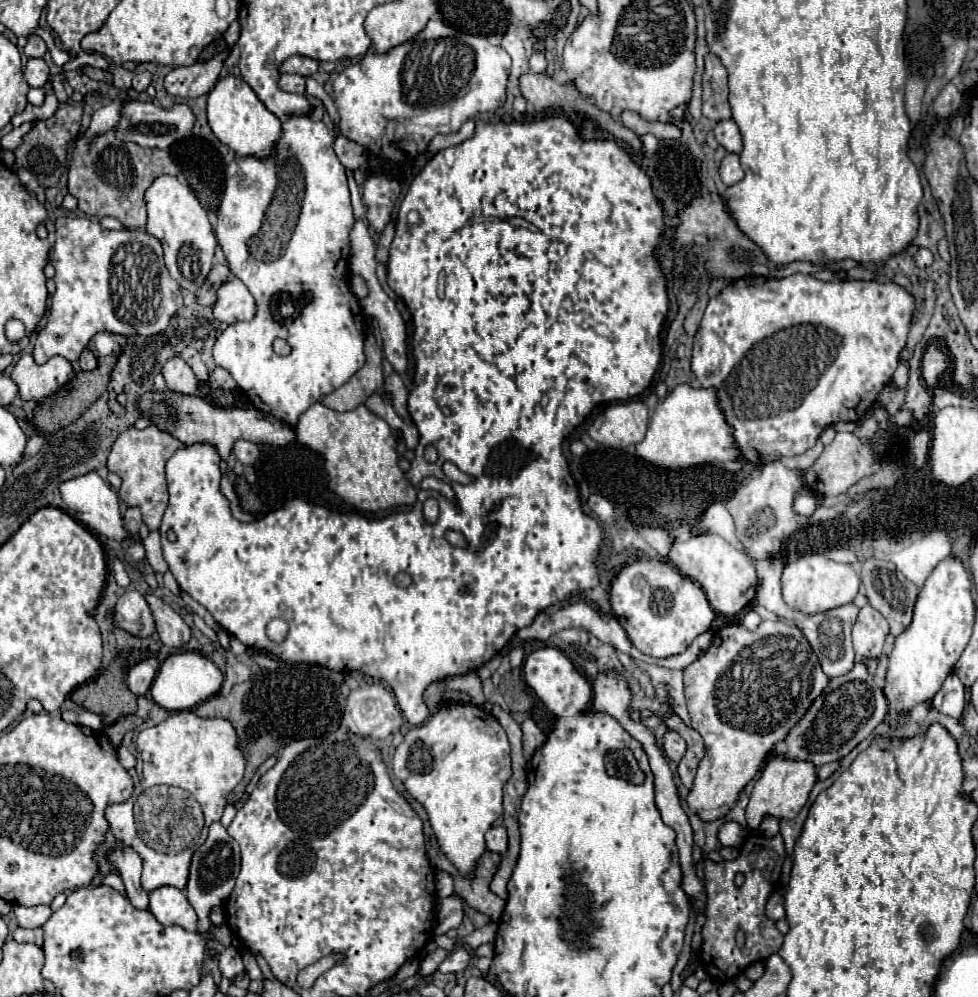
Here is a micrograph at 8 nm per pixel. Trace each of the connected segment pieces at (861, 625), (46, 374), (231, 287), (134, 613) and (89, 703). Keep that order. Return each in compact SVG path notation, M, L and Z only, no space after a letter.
M865 604L865 606L859 610L857 622L853 624L853 648L855 648L855 654L857 654L859 658L881 656L887 634L889 634L889 624L887 624L887 620L885 620L873 606Z
M23 354L11 372L11 380L19 386L19 396L23 400L43 400L59 390L71 376L73 368L69 360L61 356L53 356L45 364L37 364L31 354Z
M231 278L219 286L217 300L213 304L213 316L219 322L235 324L237 320L251 320L255 310L255 300L241 280Z
M127 590L125 594L119 596L115 604L115 614L113 614L115 626L131 632L133 636L147 638L155 632L155 622L151 616L151 610L137 590Z
M115 658L97 678L75 688L71 700L85 710L99 714L105 724L113 724L119 716L133 714L137 710L137 698L123 684L123 670L125 662Z

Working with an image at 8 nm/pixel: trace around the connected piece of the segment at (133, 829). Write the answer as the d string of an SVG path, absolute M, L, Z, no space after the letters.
M179 712L179 716L169 716L165 718L161 724L153 726L153 728L147 728L143 732L139 732L137 740L137 750L141 754L141 760L143 760L143 778L141 778L141 784L133 790L131 798L127 802L121 802L121 804L109 804L107 810L105 810L105 818L115 834L117 840L121 840L125 846L131 846L133 850L139 852L139 856L143 858L143 876L141 876L141 884L147 892L159 888L159 886L175 886L179 890L185 888L185 880L189 880L189 864L191 864L191 858L193 858L193 846L199 848L201 844L205 844L205 836L207 836L207 828L211 826L211 822L217 822L223 814L223 808L227 804L227 794L241 782L243 778L243 772L245 772L245 752L241 752L239 744L237 744L237 730L233 728L233 724L229 724L229 720L221 720L221 718L199 718L195 716L193 712Z

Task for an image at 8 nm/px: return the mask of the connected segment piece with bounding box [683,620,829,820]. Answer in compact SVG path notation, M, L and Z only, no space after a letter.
M765 620L755 632L747 630L743 624L725 626L713 638L709 650L683 670L691 724L705 742L705 756L699 764L687 804L703 820L715 820L733 808L741 788L745 788L747 782L757 774L769 750L787 736L789 728L799 722L811 702L827 688L829 678L823 674L819 662L811 660L811 656L811 646L795 624L783 620Z

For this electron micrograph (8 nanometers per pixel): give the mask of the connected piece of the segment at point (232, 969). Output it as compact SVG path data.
M227 948L219 958L219 970L221 970L223 978L233 980L237 974L241 974L245 970L243 962L241 962L241 954L235 948Z

